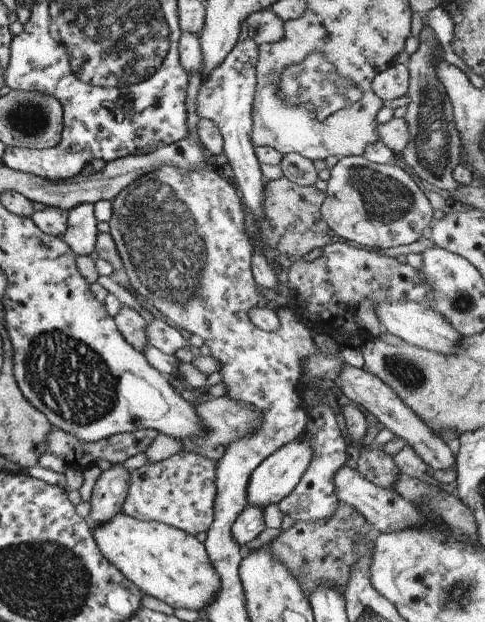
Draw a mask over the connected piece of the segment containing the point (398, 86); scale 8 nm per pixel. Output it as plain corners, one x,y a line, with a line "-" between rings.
392,64
372,77
370,89
380,101
387,104
407,93
408,79
408,69
403,64

